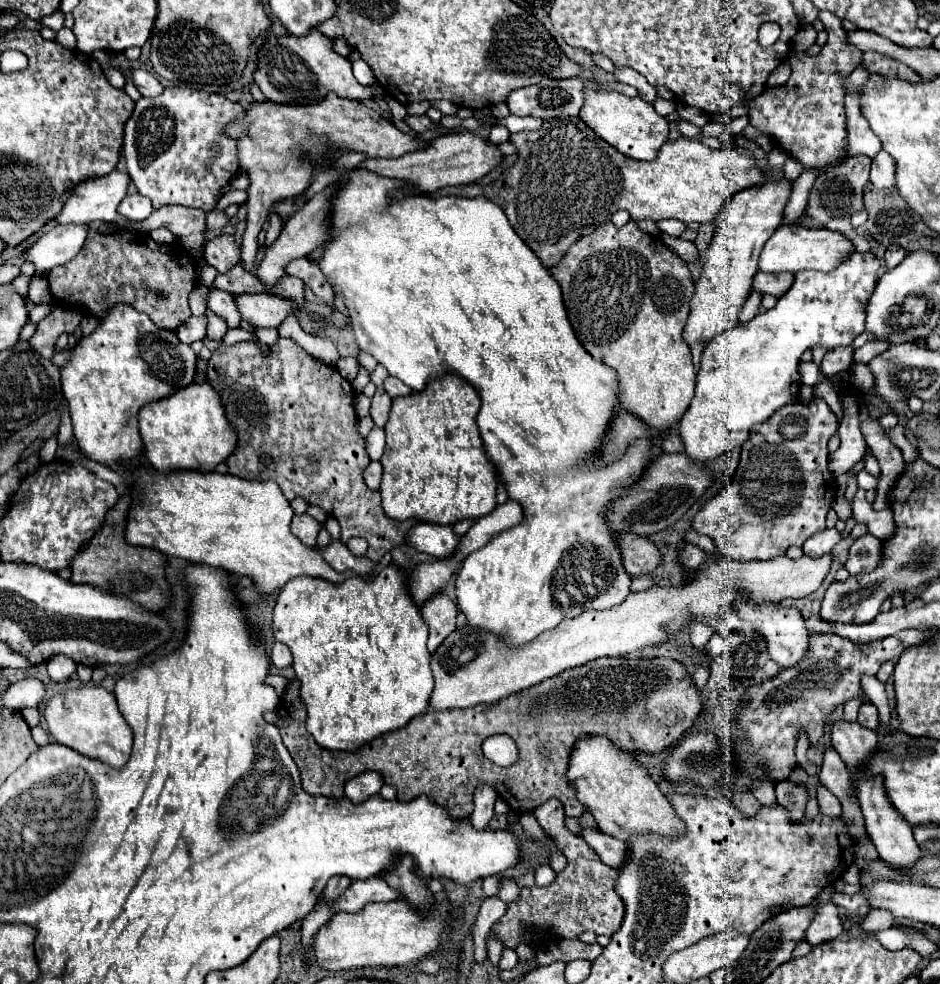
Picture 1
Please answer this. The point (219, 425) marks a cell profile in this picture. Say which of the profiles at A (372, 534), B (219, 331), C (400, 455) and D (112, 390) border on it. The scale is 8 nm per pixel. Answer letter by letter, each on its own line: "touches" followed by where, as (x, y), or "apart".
A: touches (226, 418)
B: apart
C: apart
D: touches (147, 403)

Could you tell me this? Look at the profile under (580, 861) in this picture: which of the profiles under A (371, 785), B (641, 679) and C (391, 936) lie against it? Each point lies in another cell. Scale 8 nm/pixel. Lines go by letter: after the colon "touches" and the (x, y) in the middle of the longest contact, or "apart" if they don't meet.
A: apart
B: touches (558, 801)
C: apart

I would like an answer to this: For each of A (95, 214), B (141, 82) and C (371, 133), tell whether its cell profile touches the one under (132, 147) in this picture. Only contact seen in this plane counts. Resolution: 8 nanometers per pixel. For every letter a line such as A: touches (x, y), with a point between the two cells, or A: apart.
A: touches (128, 175)
B: touches (155, 95)
C: touches (232, 138)

